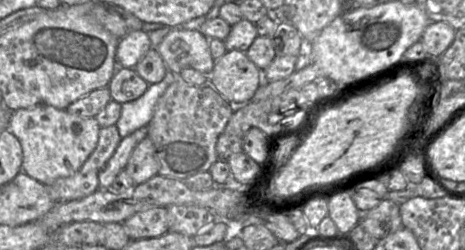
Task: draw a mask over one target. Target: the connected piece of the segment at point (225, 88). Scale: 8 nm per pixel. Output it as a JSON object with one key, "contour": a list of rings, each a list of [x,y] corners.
{"contour":[[[232,50],[215,60],[209,83],[228,102],[240,106],[249,102],[263,82],[262,71],[245,52]]]}

